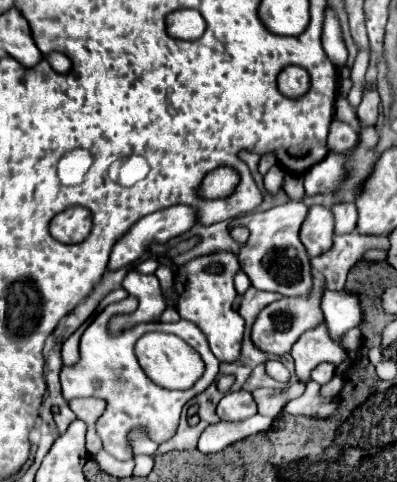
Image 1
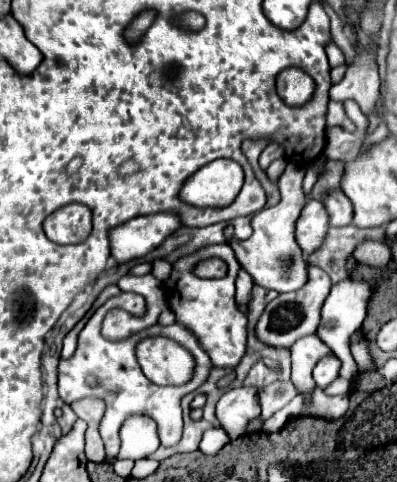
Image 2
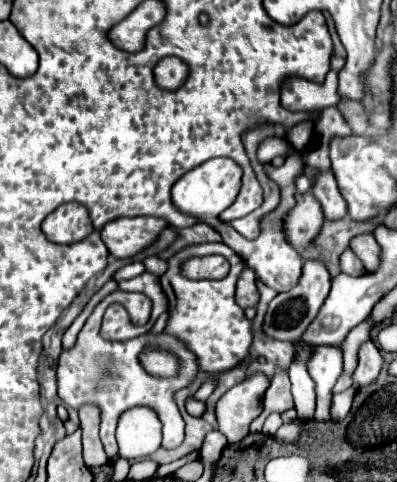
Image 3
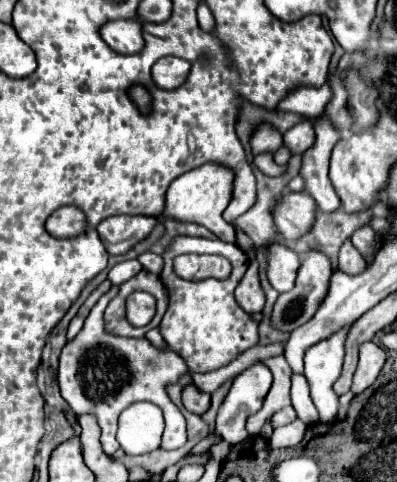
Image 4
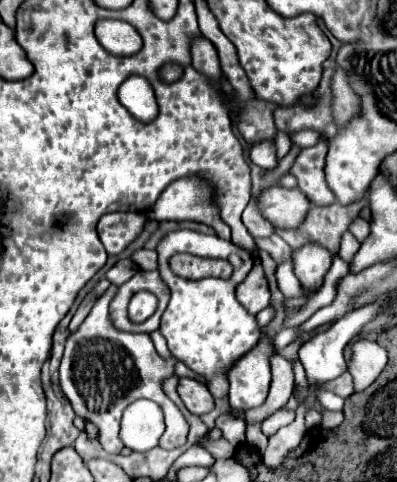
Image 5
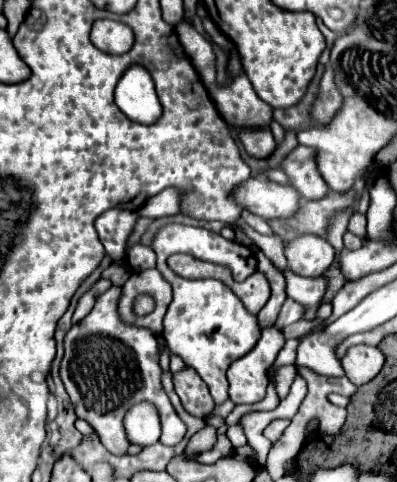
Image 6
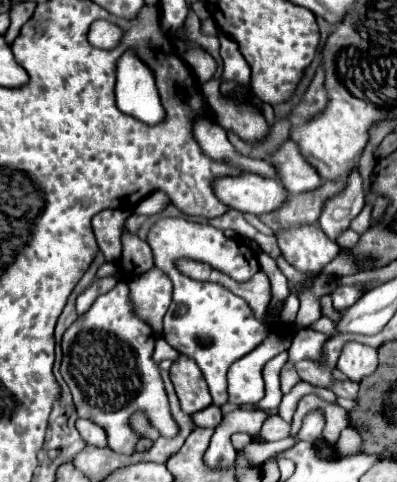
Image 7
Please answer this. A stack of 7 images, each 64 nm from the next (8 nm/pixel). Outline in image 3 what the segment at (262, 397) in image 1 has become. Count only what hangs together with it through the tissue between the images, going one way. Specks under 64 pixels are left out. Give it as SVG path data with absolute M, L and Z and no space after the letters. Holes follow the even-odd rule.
M278 368L274 372L274 378L272 378L270 388L266 390L266 394L262 398L262 404L264 404L264 410L262 410L262 414L258 418L252 420L250 432L262 432L262 424L268 418L268 414L284 412L284 410L294 406L292 394L290 394L290 380L288 380L288 372L286 370Z

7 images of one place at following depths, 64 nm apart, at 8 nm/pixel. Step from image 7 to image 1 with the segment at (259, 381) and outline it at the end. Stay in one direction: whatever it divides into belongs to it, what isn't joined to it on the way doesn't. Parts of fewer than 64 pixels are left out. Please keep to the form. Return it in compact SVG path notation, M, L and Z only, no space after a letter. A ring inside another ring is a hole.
M248 390L224 394L224 398L218 402L218 410L216 410L220 420L224 420L224 422L240 422L240 420L254 416L256 412L258 412L258 408L256 408L254 396Z

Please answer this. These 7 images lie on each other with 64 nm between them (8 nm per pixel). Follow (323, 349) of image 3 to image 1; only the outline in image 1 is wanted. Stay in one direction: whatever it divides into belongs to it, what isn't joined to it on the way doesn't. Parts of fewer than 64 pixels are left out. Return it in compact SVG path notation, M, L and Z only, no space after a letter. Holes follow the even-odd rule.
M322 362L312 370L312 380L318 384L326 384L332 380L334 374L336 374L336 366L332 362Z

